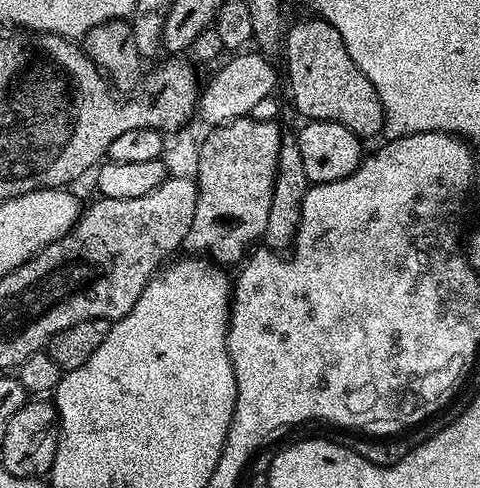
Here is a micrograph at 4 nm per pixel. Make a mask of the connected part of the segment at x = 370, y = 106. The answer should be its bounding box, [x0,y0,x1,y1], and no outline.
[285,17,385,137]

